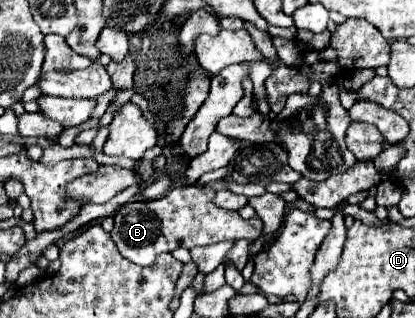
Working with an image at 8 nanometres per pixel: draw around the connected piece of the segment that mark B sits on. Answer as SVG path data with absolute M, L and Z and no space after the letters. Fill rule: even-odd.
M179 185L161 199L125 203L113 217L115 225L111 229L111 239L125 259L143 267L153 265L157 255L171 253L177 247L191 249L195 245L237 239L255 241L261 235L261 221L245 221L237 211L219 209L219 205L213 203L215 193L211 185Z

